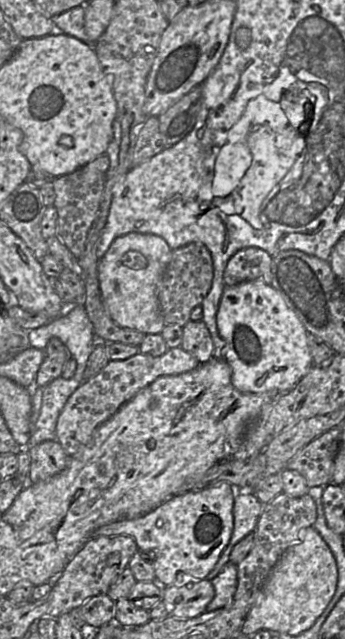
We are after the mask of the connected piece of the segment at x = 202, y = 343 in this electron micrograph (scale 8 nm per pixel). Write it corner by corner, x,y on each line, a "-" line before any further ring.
189,320
183,326
181,347
196,357
200,363
206,363
211,359
214,352
214,344
204,321

